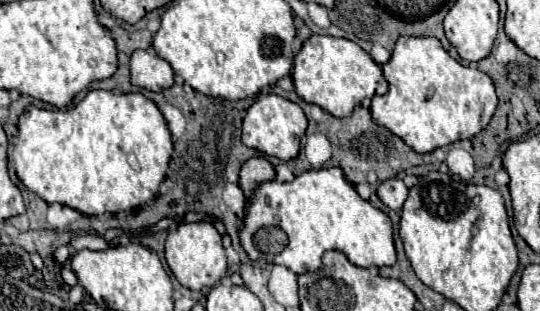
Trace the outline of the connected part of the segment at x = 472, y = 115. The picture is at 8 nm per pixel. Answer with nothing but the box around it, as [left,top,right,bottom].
[371,37,497,153]

